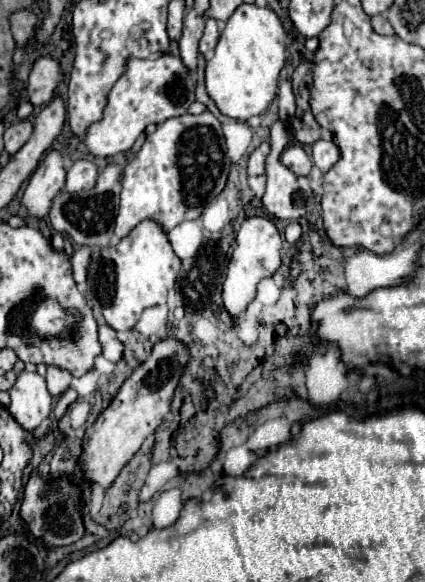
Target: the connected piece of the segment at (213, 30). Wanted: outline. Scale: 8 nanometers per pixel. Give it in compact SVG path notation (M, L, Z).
M208 19L208 21L206 21L206 29L204 29L204 35L202 35L202 39L200 39L200 51L204 53L206 60L211 58L209 53L212 53L212 49L216 47L218 39L220 39L218 21L212 21L212 19Z

